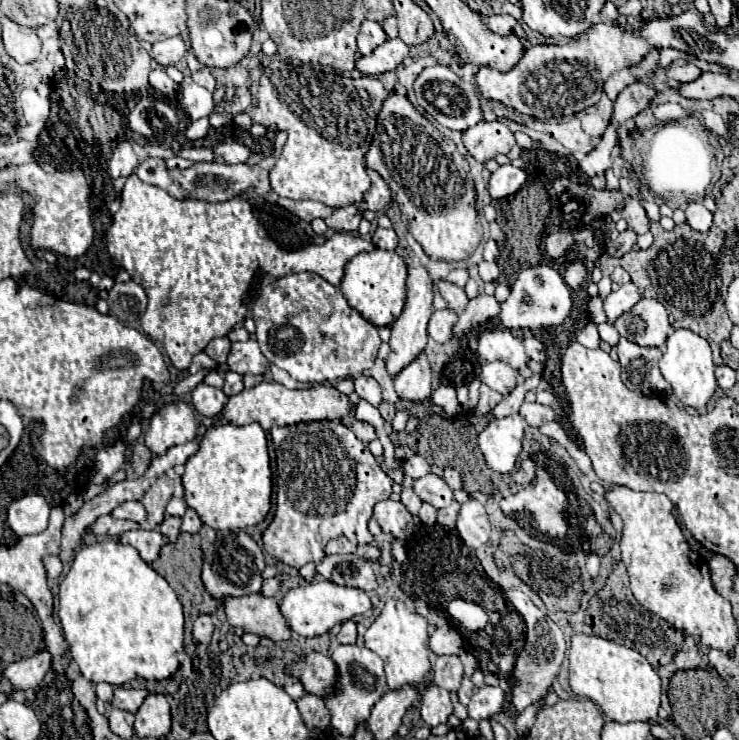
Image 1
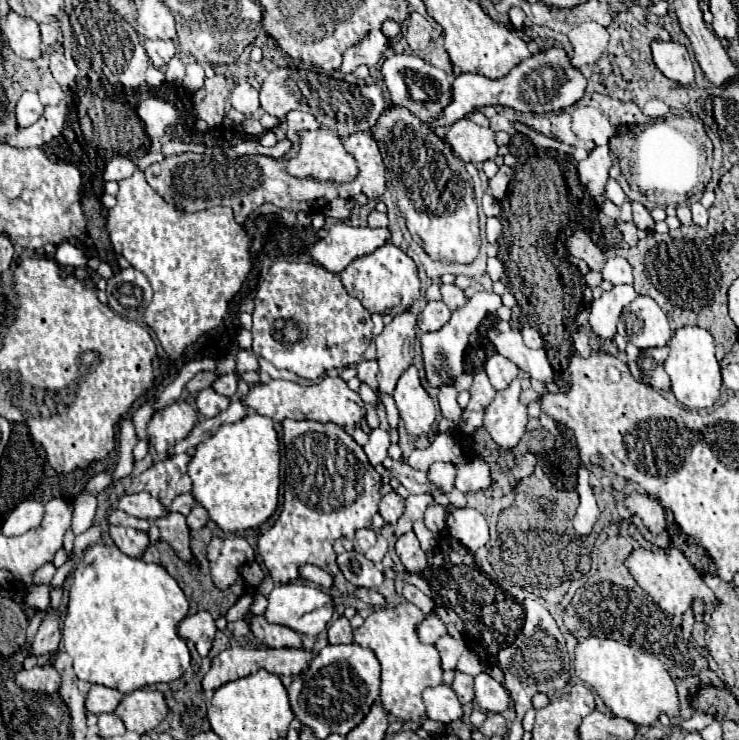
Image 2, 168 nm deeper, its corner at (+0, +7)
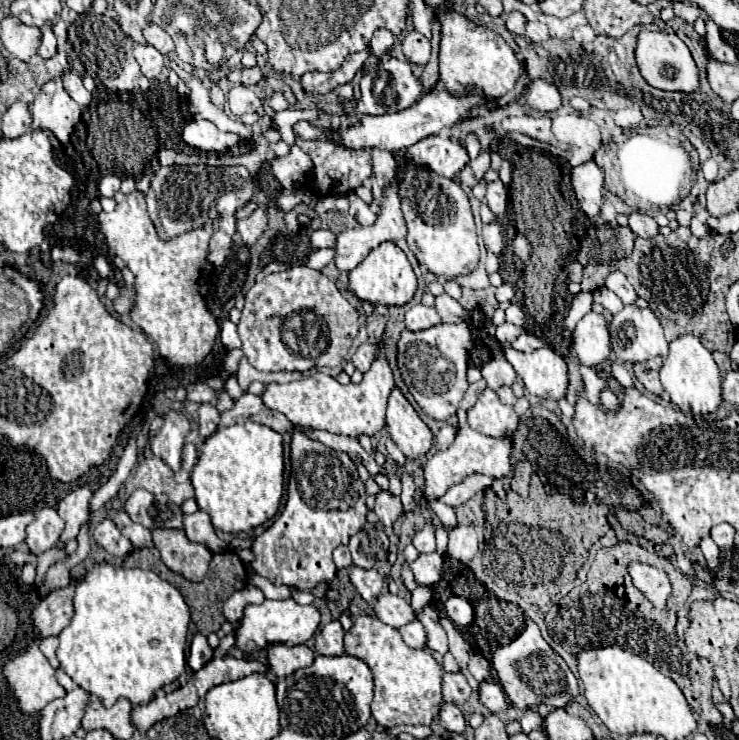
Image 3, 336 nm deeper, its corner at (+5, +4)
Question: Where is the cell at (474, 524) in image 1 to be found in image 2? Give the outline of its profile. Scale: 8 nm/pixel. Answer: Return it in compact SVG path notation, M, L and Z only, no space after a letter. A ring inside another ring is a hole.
M457 508L449 514L449 532L469 550L477 550L489 542L489 526L485 516L475 508Z

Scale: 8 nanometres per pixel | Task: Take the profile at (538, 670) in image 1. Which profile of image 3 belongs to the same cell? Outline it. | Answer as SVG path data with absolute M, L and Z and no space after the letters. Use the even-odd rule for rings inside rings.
M528 621L526 629L510 645L504 645L494 653L492 665L510 703L520 709L528 709L540 703L556 709L566 709L578 695L578 679L568 669L564 659L542 639L540 629L534 621Z

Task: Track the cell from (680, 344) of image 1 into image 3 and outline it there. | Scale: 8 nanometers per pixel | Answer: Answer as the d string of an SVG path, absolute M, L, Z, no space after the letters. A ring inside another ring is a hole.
M682 335L670 343L670 353L660 369L660 381L664 389L670 393L672 403L678 405L680 411L684 413L686 411L700 413L700 415L716 413L722 403L718 365L714 363L712 353L694 335Z

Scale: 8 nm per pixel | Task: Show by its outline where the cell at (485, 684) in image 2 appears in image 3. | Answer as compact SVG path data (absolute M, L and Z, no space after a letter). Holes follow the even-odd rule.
M480 683L480 703L492 713L508 709L508 701L500 683Z

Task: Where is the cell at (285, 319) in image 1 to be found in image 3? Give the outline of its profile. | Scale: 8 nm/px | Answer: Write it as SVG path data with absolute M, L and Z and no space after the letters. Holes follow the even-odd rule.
M306 265L292 267L282 273L264 277L246 293L246 305L238 323L242 351L250 365L258 371L308 371L312 367L338 367L342 365L352 339L358 333L358 311L338 291L338 287L320 271Z

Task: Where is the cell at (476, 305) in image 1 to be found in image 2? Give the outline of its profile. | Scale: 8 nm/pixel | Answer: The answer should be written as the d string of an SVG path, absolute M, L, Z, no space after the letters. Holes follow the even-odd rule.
M477 292L473 294L467 304L453 312L451 320L437 332L427 332L421 336L421 348L423 348L423 362L425 362L425 376L427 382L435 388L443 384L451 384L459 374L463 374L463 354L469 344L471 332L477 330L479 322L493 310L501 306L501 298L495 292Z

